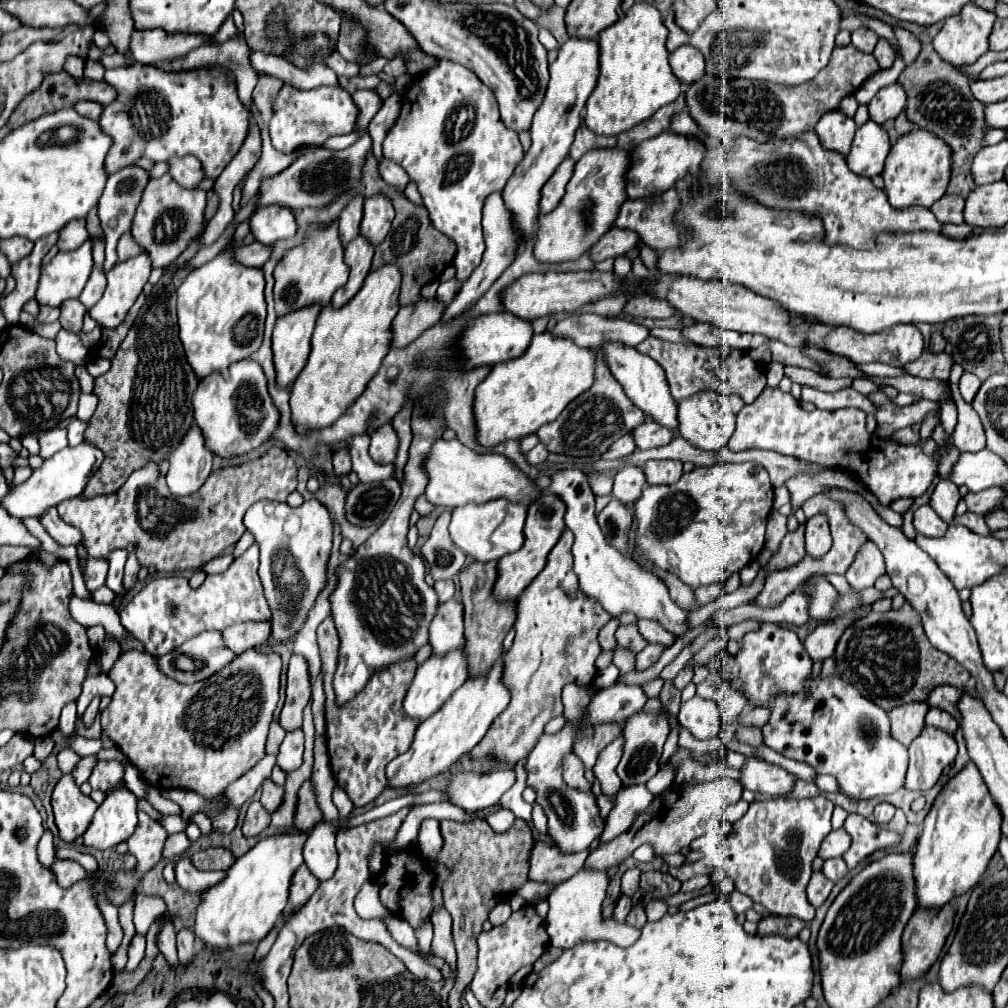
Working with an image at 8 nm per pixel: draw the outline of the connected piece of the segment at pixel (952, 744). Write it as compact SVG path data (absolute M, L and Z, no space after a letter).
M925 726L919 737L909 745L909 771L905 779L907 789L931 789L941 777L943 769L955 761L957 741L941 729Z

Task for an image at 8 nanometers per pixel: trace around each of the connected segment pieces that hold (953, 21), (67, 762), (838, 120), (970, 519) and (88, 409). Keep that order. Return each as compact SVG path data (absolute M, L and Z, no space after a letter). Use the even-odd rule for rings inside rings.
M965 5L959 15L945 19L933 39L935 51L955 67L975 63L989 49L989 33L997 15L977 5Z
M63 749L59 755L57 755L57 759L59 759L59 763L61 763L61 771L63 773L71 773L73 771L73 767L75 767L75 763L81 759L77 753L73 753L71 749Z
M833 109L833 111L825 113L821 117L821 121L815 125L815 131L817 131L821 143L827 149L835 149L843 155L849 153L855 129L857 129L855 119L845 115L841 109Z
M967 511L965 515L955 515L953 517L953 523L955 525L965 525L965 527L973 529L979 535L989 535L991 533L989 527L985 525L985 519L981 515L977 515L977 513L971 513L971 511Z
M83 393L81 399L79 399L79 411L77 411L77 417L87 421L91 419L93 411L97 409L97 395L95 393Z

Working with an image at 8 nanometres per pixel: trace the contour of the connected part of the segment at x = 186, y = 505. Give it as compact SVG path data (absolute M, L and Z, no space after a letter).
M271 447L267 453L263 453L253 461L247 461L243 465L229 465L213 471L205 481L205 485L201 487L201 491L215 491L215 495L211 493L209 497L201 497L199 493L189 497L173 497L173 493L169 493L169 487L165 485L165 477L159 473L157 463L149 461L141 469L133 471L129 479L119 487L119 491L109 495L97 495L91 499L85 499L79 495L69 501L63 501L57 509L65 523L81 529L85 537L87 553L91 557L105 559L111 551L117 551L117 549L135 551L143 567L153 565L161 573L175 573L175 571L195 571L203 561L213 559L225 553L229 547L233 547L239 541L239 537L245 533L243 515L253 503L261 499L285 501L287 495L295 489L297 489L295 461L289 457L285 449Z

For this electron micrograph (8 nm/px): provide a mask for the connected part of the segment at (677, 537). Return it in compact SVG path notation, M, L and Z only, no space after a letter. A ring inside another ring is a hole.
M717 463L713 467L695 467L689 473L683 473L681 479L673 485L647 485L639 497L639 503L635 503L635 515L639 519L639 529L637 529L637 543L647 551L647 557L661 569L669 569L679 579L691 587L701 587L701 585L711 585L717 581L725 581L729 575L735 571L741 571L747 563L751 563L759 551L765 545L765 525L767 517L773 507L773 485L769 483L769 473L759 465L759 463Z

